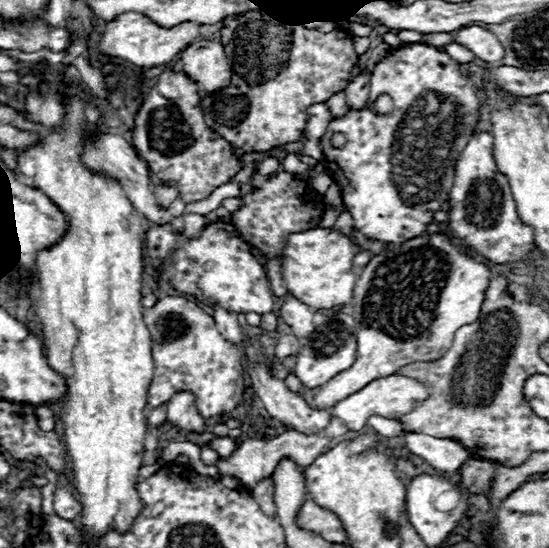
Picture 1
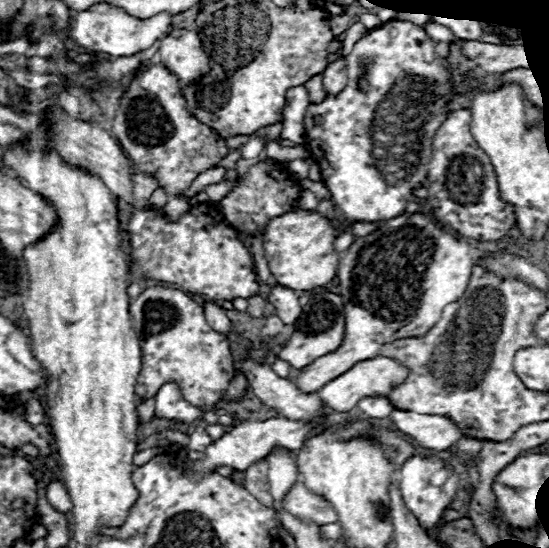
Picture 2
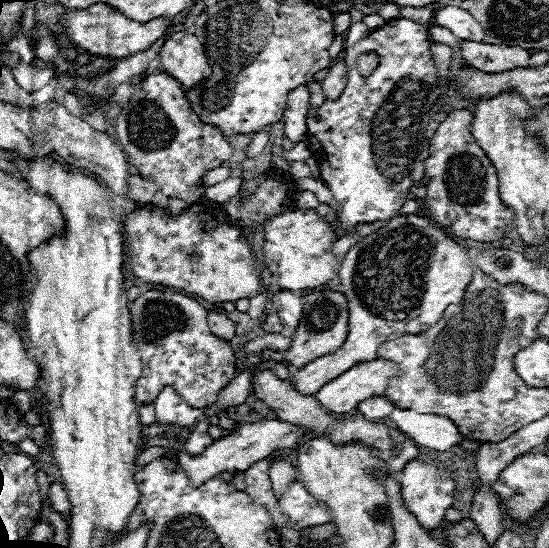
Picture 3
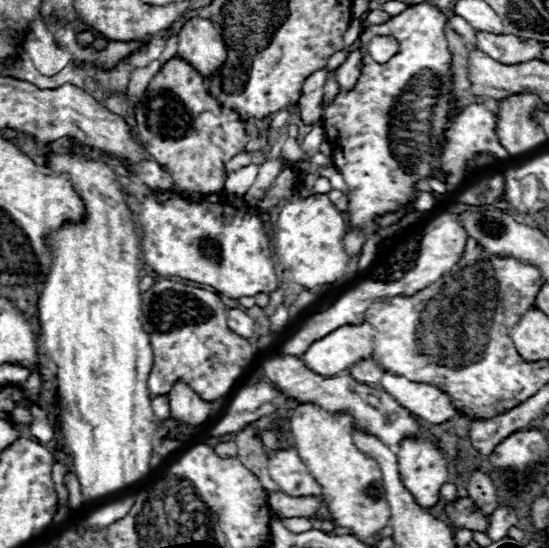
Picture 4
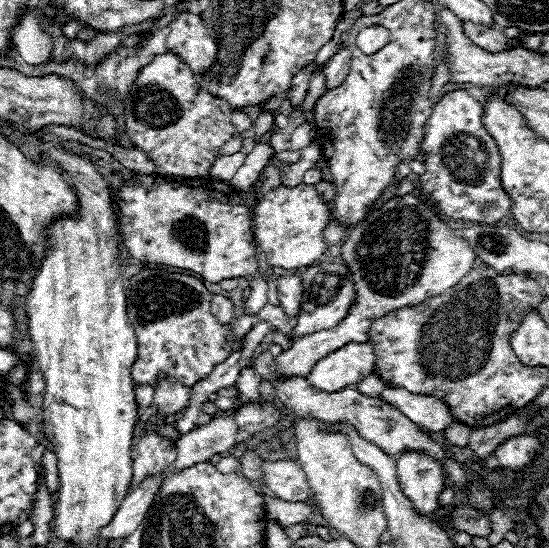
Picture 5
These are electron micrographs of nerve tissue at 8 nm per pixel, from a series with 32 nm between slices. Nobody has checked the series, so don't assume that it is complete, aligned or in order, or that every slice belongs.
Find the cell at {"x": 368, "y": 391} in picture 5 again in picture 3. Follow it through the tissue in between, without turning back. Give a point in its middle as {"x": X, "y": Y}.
{"x": 379, "y": 407}

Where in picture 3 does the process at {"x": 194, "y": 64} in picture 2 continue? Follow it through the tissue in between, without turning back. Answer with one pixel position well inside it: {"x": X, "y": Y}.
{"x": 183, "y": 56}

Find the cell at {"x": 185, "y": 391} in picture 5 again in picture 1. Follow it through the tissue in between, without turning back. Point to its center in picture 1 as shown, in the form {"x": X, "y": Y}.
{"x": 182, "y": 414}

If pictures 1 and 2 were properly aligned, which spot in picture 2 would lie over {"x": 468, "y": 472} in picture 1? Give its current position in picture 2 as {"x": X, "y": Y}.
{"x": 459, "y": 449}

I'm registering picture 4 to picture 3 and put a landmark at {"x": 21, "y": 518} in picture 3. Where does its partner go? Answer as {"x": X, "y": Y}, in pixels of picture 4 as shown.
{"x": 35, "y": 509}

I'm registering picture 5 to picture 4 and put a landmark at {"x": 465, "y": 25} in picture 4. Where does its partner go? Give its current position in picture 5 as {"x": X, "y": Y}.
{"x": 453, "y": 16}

